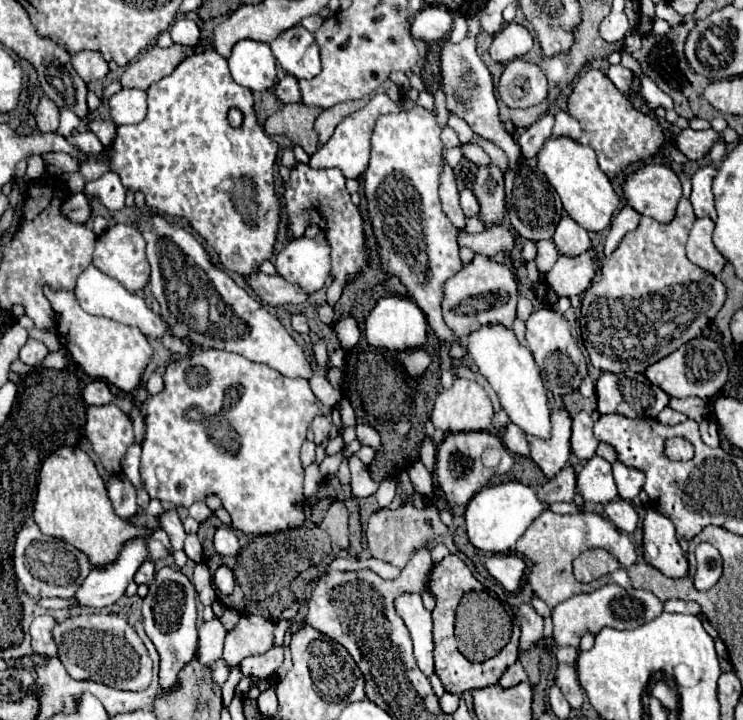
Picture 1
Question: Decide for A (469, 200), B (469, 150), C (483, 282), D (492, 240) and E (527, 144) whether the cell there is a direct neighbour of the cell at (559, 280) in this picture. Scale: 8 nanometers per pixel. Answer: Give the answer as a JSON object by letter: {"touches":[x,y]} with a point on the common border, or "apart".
{"A":"apart","B":"apart","C":"apart","D":"apart","E":"apart"}

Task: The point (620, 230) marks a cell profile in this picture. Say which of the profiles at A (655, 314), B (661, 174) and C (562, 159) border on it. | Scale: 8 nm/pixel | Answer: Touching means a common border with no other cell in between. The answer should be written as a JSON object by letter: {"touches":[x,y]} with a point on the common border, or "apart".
{"A":{"touches":[622,239]},"B":{"touches":[634,209]},"C":{"touches":[612,216]}}

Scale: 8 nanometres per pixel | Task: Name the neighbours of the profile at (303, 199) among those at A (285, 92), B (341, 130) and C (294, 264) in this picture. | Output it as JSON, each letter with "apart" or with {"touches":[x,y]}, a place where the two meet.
{"A":"apart","B":{"touches":[327,168]},"C":{"touches":[330,249]}}

